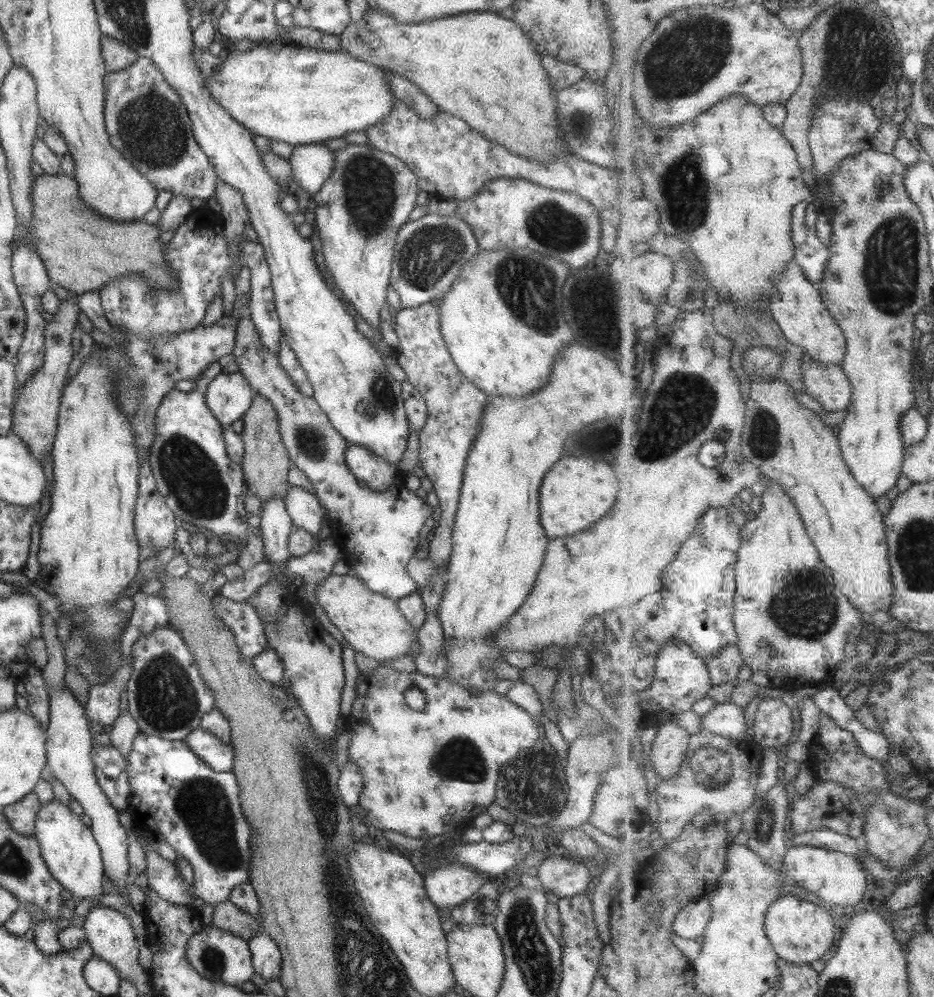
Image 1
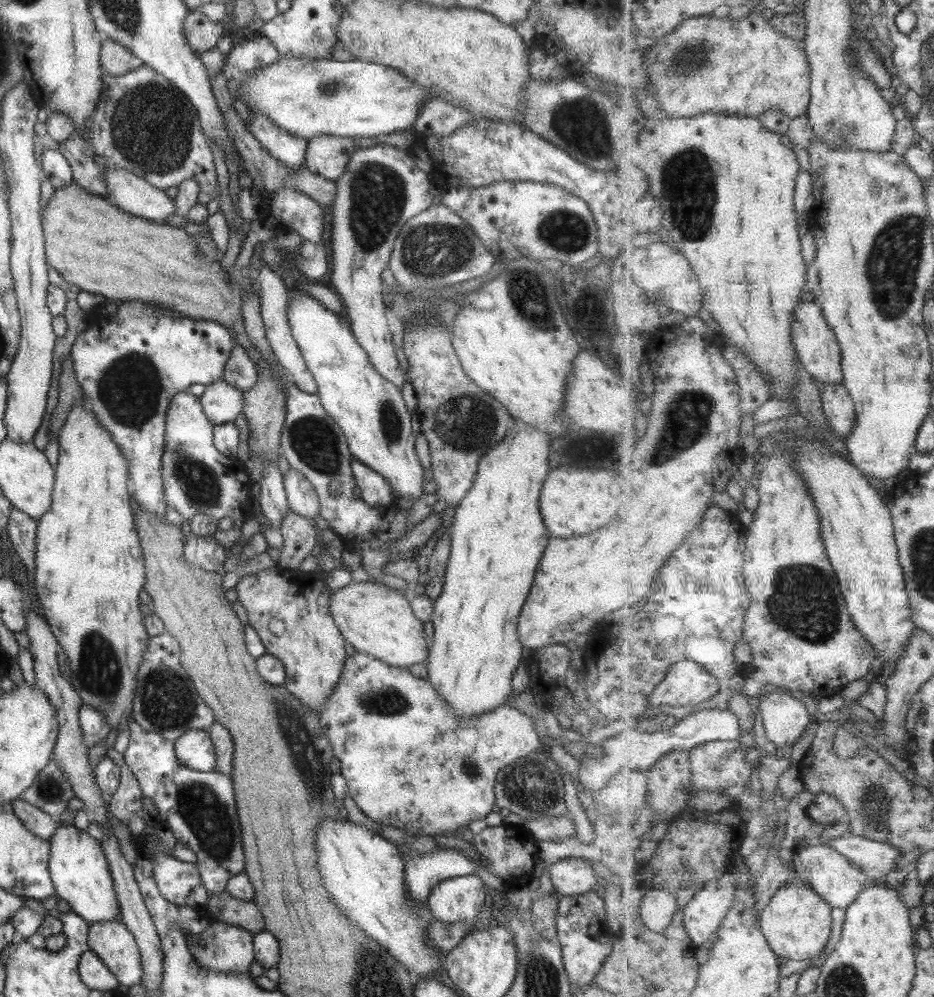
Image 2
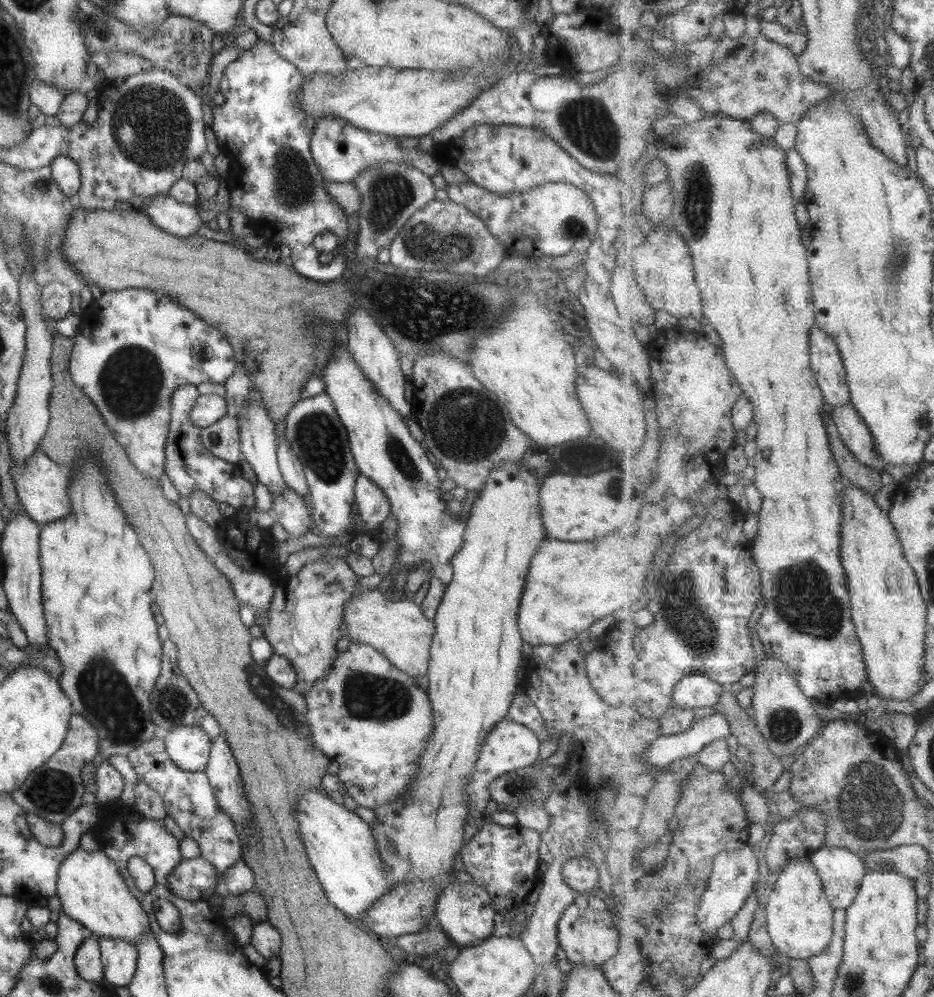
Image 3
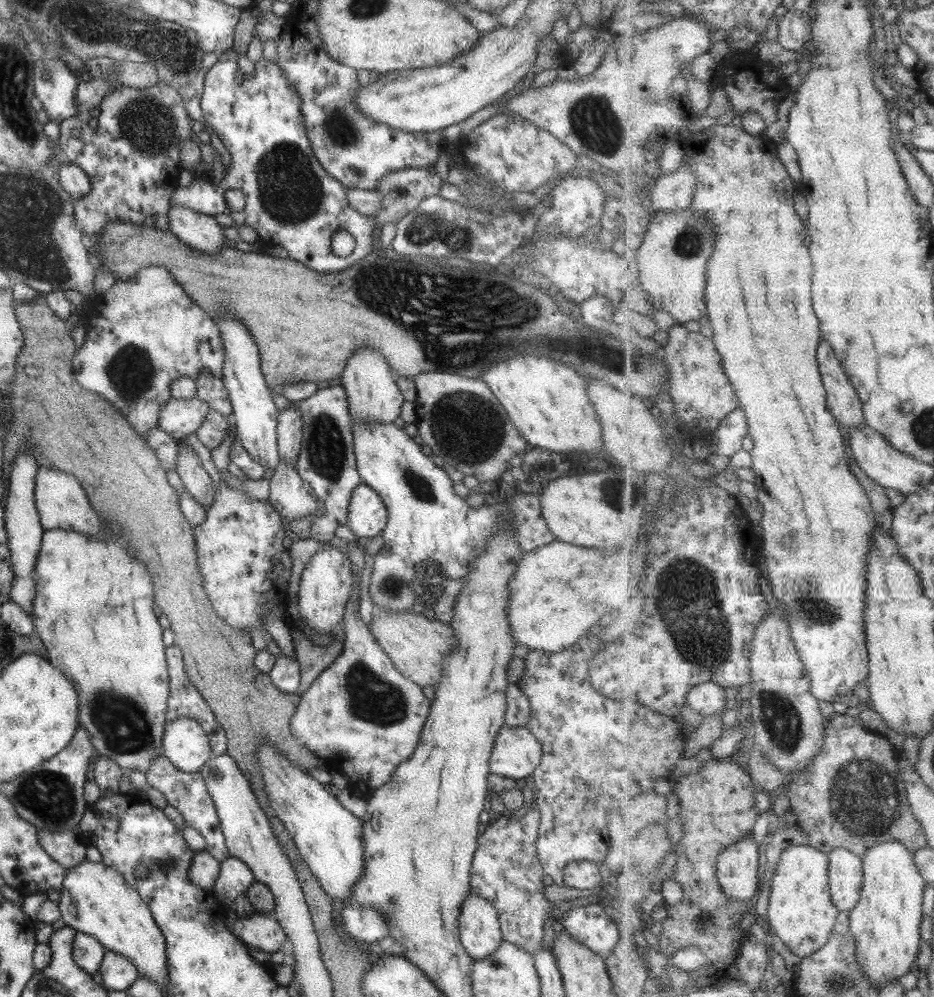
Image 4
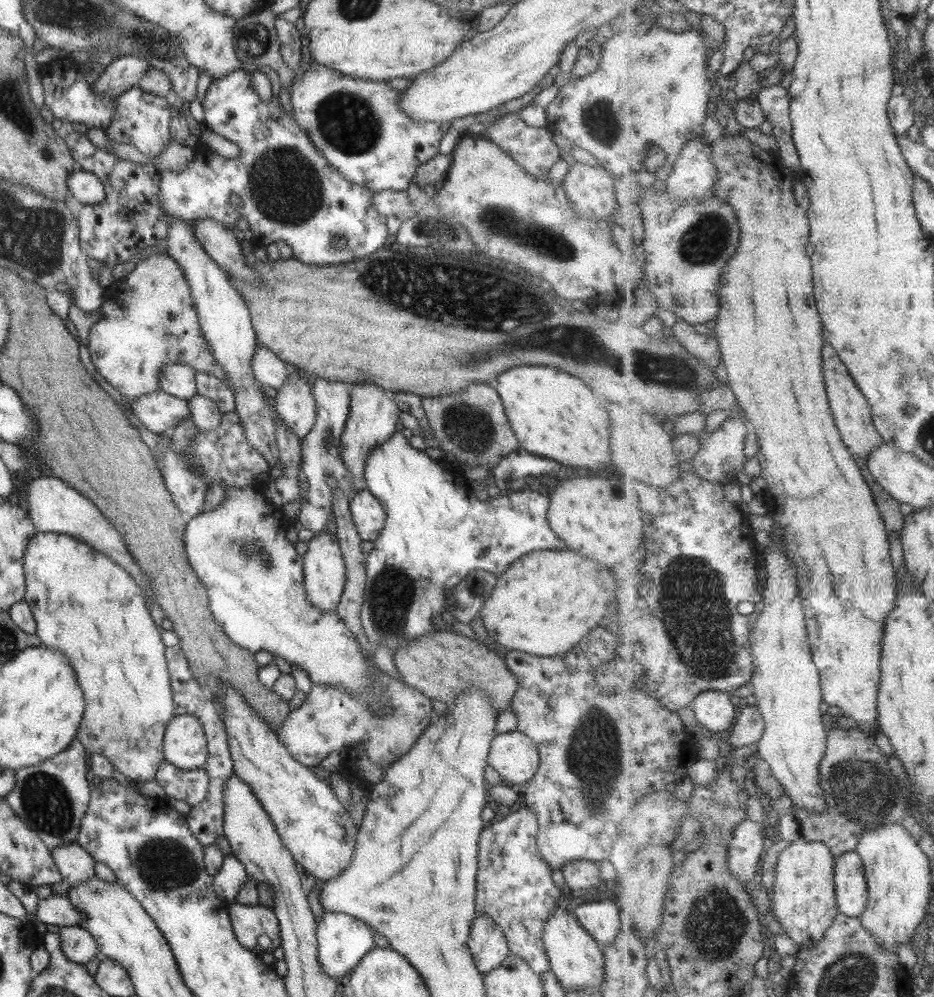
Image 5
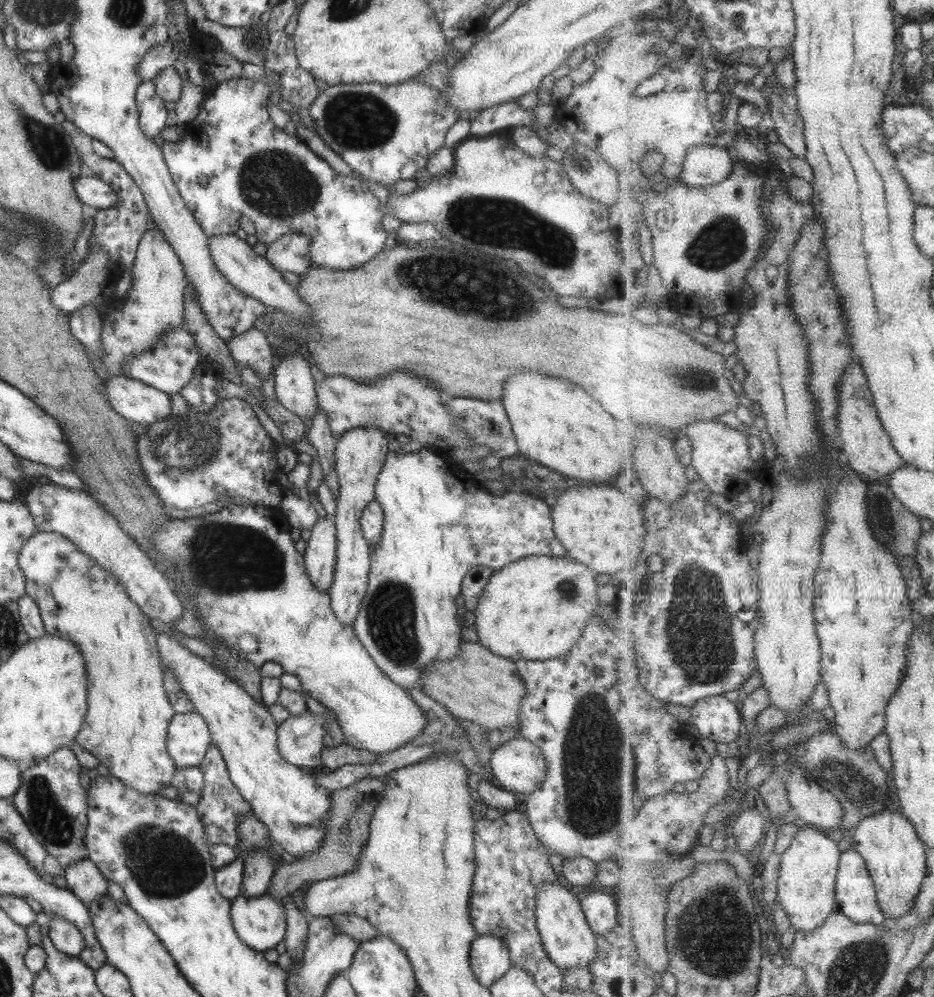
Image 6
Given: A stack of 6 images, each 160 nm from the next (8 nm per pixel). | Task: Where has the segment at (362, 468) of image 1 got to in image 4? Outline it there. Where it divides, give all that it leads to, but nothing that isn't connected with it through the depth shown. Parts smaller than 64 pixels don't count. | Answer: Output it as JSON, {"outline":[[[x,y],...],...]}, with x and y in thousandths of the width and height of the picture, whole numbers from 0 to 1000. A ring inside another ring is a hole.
{"outline":[[[384,484],[375,497],[370,527],[383,542],[407,536],[413,527],[414,513],[408,499],[391,484]]]}

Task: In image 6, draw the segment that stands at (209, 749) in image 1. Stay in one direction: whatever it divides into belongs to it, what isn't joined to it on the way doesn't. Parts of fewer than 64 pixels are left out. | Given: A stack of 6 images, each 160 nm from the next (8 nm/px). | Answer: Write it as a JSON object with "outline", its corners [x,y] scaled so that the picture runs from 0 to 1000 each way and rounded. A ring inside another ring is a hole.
{"outline":[[[209,713],[187,715],[181,723],[178,753],[187,769],[209,769],[226,745],[221,724]]]}

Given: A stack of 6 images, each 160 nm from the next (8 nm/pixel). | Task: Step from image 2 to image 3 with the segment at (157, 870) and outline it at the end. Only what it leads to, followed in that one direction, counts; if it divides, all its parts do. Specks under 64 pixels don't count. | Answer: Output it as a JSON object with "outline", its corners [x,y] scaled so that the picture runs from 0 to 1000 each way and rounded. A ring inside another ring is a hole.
{"outline":[[[214,859],[194,862],[178,877],[179,891],[196,903],[221,903],[229,896],[231,873]]]}

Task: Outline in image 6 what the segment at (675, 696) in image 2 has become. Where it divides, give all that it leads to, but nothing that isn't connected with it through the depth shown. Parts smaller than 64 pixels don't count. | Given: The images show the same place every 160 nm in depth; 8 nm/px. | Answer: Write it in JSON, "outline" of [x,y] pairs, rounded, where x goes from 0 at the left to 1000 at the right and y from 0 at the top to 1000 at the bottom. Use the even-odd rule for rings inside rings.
{"outline":[[[775,697],[757,699],[746,704],[746,706],[739,710],[740,723],[749,732],[754,740],[762,743],[781,745],[787,744],[791,738],[791,730],[793,730],[793,713],[789,710],[789,704],[783,704],[776,700]]]}

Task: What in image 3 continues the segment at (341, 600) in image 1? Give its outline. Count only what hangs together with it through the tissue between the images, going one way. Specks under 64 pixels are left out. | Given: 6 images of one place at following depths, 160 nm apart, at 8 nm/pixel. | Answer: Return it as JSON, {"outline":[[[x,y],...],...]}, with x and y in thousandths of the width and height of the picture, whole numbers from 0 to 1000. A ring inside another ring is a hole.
{"outline":[[[410,590],[383,591],[367,608],[366,624],[375,644],[385,644],[408,655],[422,670],[440,680],[457,676],[465,626],[453,618],[449,606],[433,602],[416,604]]]}

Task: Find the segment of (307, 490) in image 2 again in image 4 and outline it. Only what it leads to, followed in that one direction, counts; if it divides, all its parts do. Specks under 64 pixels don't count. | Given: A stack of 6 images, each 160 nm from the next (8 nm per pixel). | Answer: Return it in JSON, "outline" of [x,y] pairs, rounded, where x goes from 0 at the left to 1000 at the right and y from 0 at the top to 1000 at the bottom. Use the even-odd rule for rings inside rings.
{"outline":[[[315,407],[298,414],[296,423],[296,446],[298,458],[307,467],[317,467],[322,441],[322,422]]]}

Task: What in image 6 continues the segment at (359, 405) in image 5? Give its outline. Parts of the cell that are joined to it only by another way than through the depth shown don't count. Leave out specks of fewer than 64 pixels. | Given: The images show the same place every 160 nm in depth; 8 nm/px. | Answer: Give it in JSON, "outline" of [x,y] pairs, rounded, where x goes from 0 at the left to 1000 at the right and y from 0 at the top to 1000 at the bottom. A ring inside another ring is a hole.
{"outline":[[[403,427],[376,429],[360,441],[358,445],[358,466],[362,481],[362,502],[357,522],[360,531],[360,556],[357,571],[357,585],[349,595],[359,620],[376,629],[382,618],[384,606],[391,598],[395,558],[398,549],[388,540],[384,521],[387,512],[400,501],[400,485],[404,475],[411,464],[414,451],[414,435]]]}

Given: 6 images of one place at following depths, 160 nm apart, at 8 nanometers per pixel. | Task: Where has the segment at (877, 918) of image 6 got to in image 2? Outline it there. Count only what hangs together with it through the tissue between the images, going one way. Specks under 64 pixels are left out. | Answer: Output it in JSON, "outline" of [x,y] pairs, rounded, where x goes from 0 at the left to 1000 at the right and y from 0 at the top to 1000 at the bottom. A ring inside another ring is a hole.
{"outline":[[[887,847],[865,849],[850,856],[849,868],[857,881],[864,885],[872,894],[875,894],[875,897],[878,897],[879,901],[882,901],[892,911],[907,912],[933,885],[930,878],[918,870],[916,866]]]}

